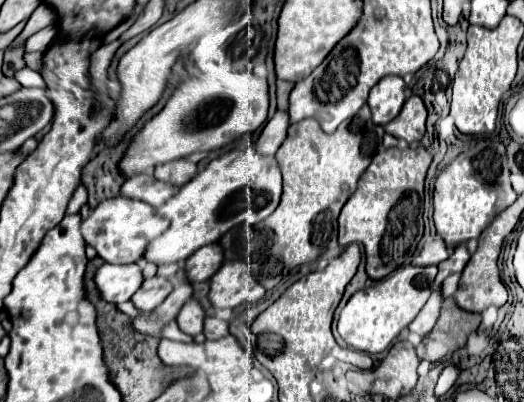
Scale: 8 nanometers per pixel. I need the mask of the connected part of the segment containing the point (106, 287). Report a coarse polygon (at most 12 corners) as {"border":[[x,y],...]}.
{"border":[[104,263],[94,277],[108,303],[130,301],[142,285],[138,263]]}

